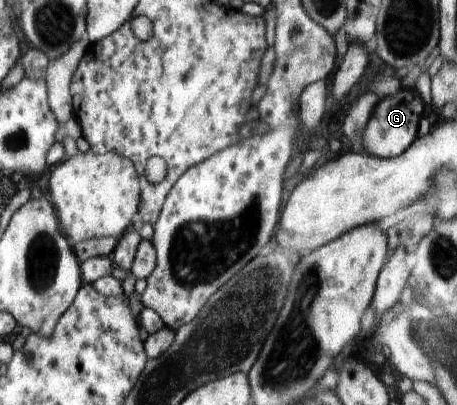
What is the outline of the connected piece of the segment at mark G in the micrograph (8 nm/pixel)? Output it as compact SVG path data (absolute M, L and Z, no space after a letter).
M401 87L393 96L379 99L374 114L363 130L360 143L364 152L378 158L394 158L401 155L415 141L415 133L417 133L417 125L419 125L421 115L423 115L423 101L421 101L416 89Z

